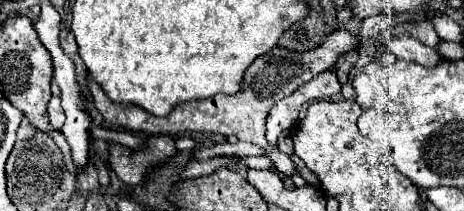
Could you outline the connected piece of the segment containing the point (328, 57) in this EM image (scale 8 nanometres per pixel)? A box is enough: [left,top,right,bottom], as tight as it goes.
[88,29,360,177]

